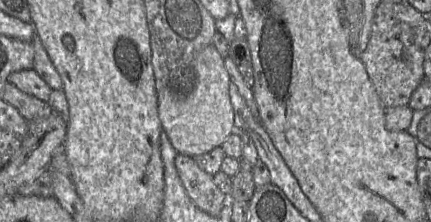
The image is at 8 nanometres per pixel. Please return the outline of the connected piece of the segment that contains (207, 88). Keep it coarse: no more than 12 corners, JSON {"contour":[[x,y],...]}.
{"contour":[[211,43],[189,93],[157,91],[178,154],[208,153],[233,134],[231,80]]}

